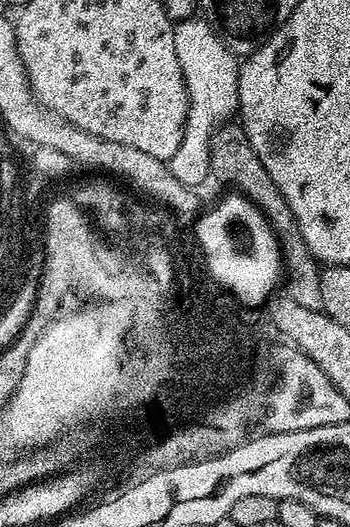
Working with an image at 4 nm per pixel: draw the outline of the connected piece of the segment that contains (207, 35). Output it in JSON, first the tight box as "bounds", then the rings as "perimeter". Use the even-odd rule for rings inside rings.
{"bounds":[167,18,239,186],"perimeter":[[[204,18],[176,21],[173,25],[173,37],[175,58],[179,58],[179,70],[183,70],[189,105],[183,126],[183,142],[179,142],[179,150],[171,154],[167,167],[181,184],[197,186],[200,180],[210,179],[209,139],[213,137],[214,128],[232,121],[238,111],[239,60]]]}

